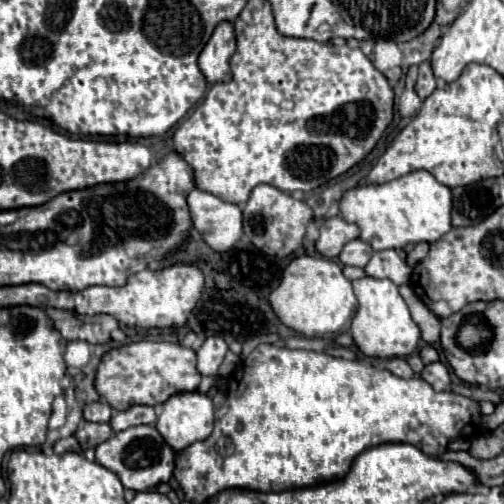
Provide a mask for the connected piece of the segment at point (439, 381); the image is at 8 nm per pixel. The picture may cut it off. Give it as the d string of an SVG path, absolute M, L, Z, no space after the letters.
M442 362L428 364L422 370L420 378L426 380L434 390L446 390L450 386L450 374L448 374L448 370L446 370L446 366Z

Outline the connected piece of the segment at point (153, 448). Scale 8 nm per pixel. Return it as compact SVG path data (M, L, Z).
M148 424L148 426L134 426L126 428L106 442L102 442L96 448L96 462L102 464L104 468L112 470L124 488L136 490L136 492L146 492L154 490L158 484L168 482L174 470L174 450L166 444L166 440L160 436L160 432Z

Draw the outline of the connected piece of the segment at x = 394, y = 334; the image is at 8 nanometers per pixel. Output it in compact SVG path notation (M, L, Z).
M370 276L354 280L352 286L354 286L354 294L358 298L358 312L352 320L350 334L352 334L358 350L366 356L372 356L372 358L410 356L418 346L420 330L414 324L406 302L398 294L398 286L390 280L376 280Z

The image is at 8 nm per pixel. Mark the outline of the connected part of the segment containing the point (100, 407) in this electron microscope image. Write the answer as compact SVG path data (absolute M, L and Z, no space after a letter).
M98 400L84 406L84 420L88 422L110 422L112 408L106 400Z

